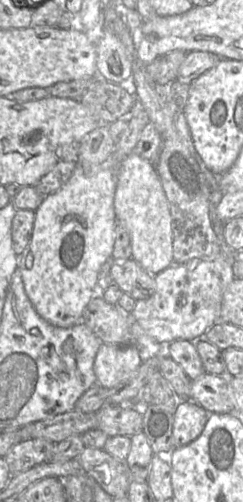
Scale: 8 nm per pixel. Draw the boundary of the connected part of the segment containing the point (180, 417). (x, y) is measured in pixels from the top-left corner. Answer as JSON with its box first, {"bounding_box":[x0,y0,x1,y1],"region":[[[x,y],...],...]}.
{"bounding_box":[173,400,208,448],"region":[[[181,400],[173,413],[173,448],[183,447],[194,441],[202,433],[208,416],[208,412],[197,403]]]}

